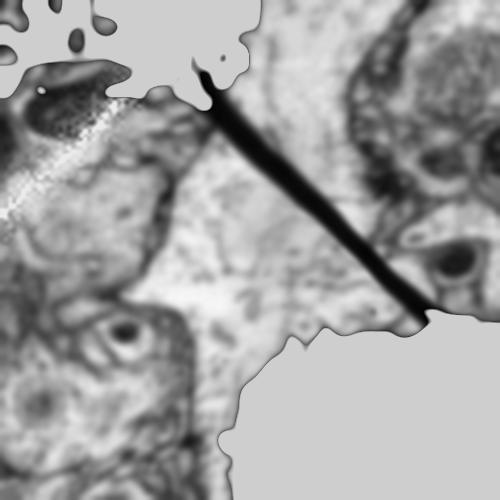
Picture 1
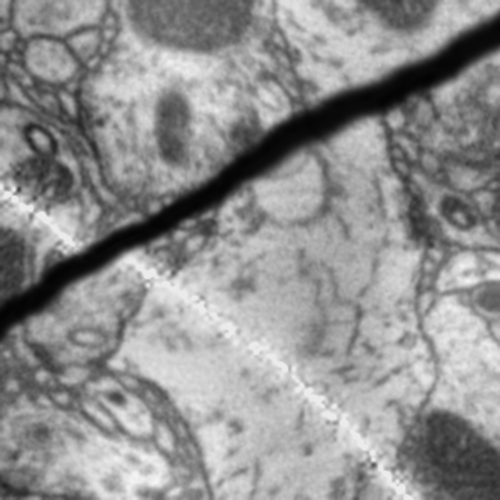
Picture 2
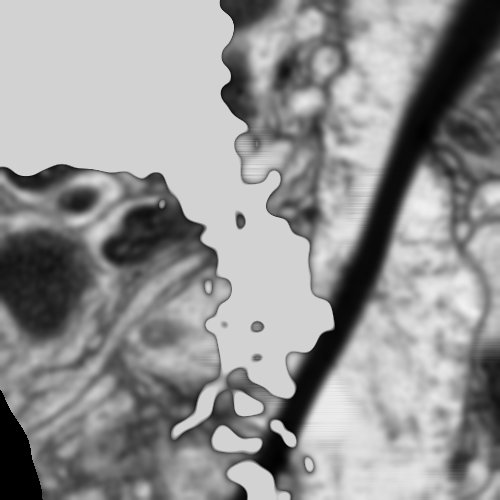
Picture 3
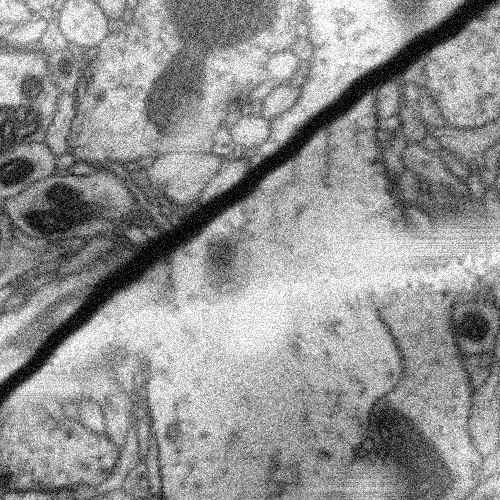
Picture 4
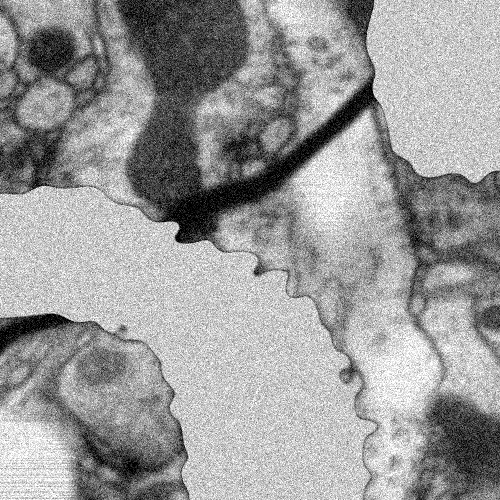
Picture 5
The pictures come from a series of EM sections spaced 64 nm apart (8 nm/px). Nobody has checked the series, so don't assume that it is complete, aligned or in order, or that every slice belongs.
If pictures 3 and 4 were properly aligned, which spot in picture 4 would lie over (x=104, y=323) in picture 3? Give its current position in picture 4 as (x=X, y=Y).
(x=30, y=285)

